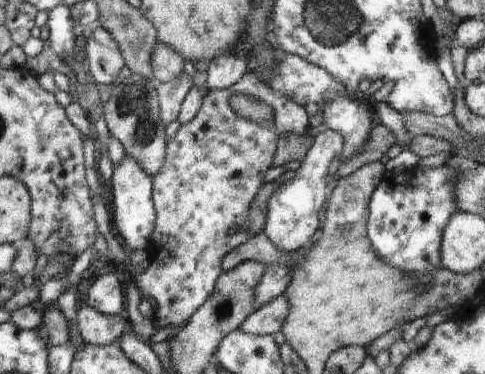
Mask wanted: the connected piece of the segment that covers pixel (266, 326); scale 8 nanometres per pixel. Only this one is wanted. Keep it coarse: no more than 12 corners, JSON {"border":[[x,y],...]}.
{"border":[[284,295],[257,308],[241,329],[259,336],[283,329],[289,307]]}

